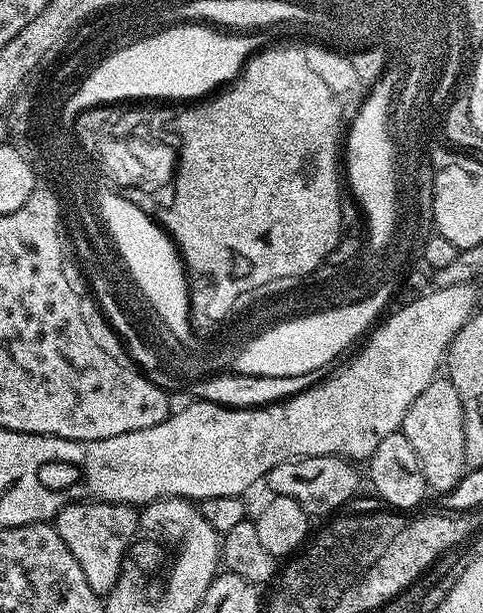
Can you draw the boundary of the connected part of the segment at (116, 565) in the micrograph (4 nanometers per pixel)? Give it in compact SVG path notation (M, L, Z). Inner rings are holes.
M87 501L91 503L64 502L63 506L53 515L53 526L56 533L69 545L69 553L77 557L77 565L81 565L81 573L85 573L85 581L100 596L105 597L117 585L117 577L121 573L123 559L127 556L127 549L131 546L140 530L140 512L134 506L126 503L104 503L102 501Z

